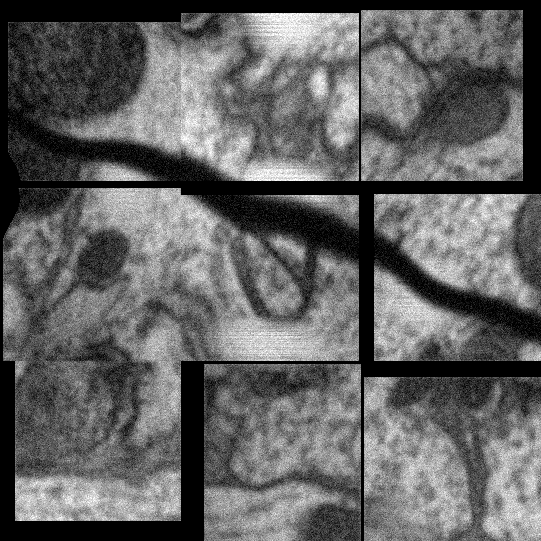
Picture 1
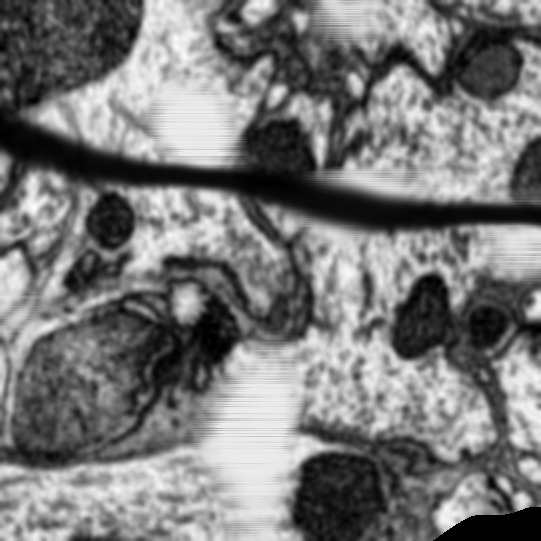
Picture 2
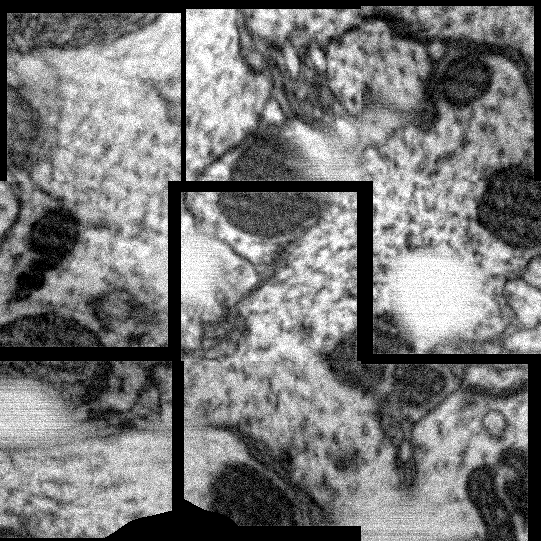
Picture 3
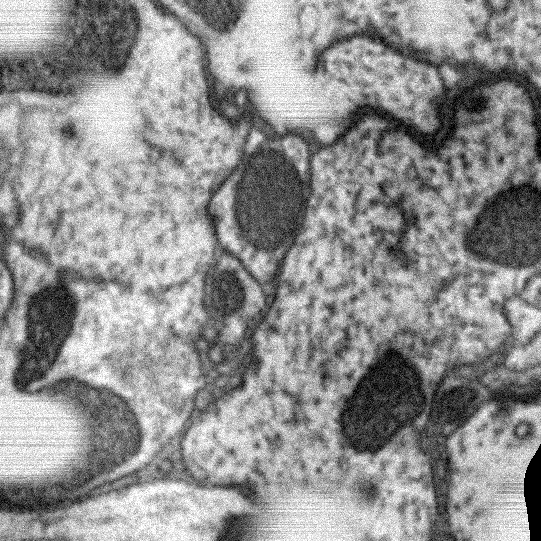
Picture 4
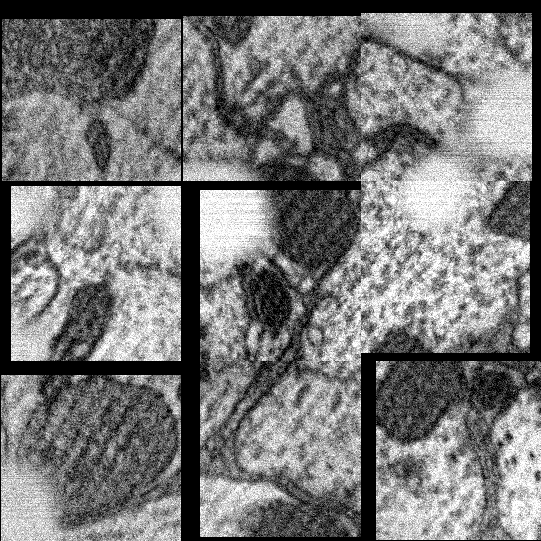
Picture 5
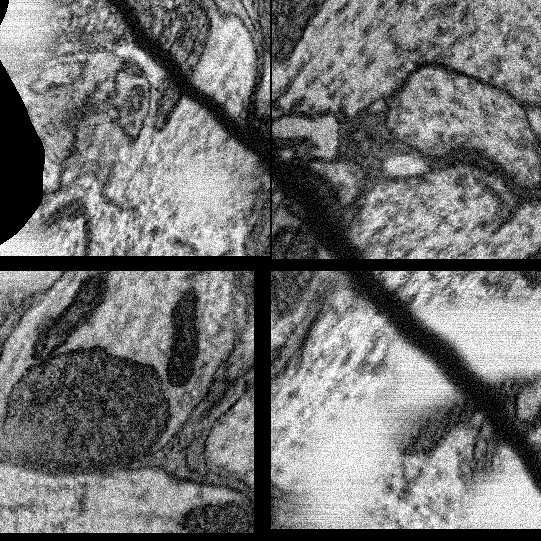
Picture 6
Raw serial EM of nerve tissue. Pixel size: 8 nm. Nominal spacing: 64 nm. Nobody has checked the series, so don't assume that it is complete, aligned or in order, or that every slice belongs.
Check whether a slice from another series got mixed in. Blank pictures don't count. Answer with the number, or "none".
none

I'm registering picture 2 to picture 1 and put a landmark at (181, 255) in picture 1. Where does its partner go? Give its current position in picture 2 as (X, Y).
(192, 216)

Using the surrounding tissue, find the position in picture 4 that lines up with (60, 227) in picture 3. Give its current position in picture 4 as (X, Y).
(57, 295)

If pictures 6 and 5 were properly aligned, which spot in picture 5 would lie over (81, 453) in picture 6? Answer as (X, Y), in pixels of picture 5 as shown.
(95, 500)

